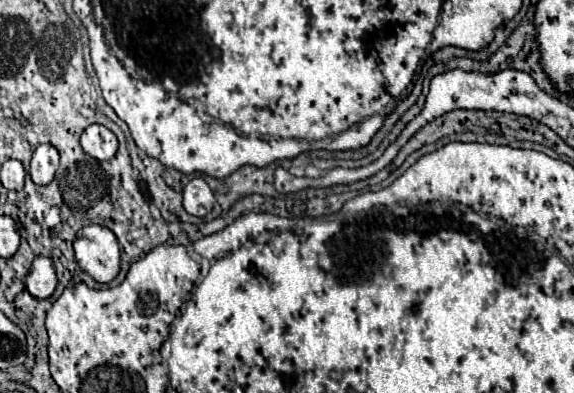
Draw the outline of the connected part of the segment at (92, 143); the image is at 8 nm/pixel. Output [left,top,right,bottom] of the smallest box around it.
[81,125,117,161]

